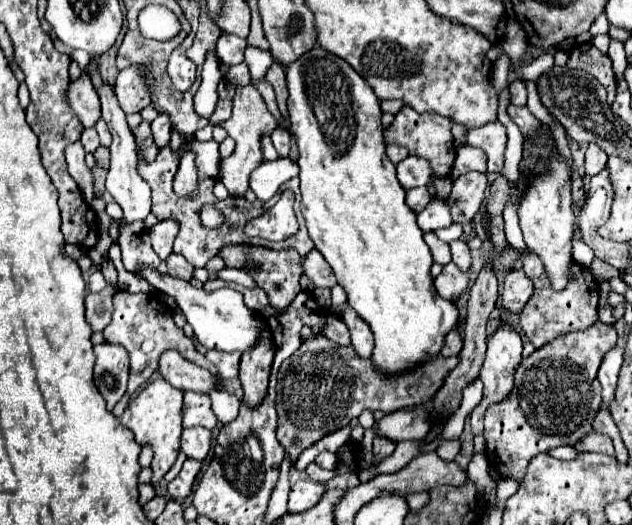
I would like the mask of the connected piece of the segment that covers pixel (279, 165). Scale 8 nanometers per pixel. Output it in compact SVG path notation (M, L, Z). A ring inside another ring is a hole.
M276 159L262 163L254 173L250 173L250 189L256 193L260 201L268 201L274 197L278 187L292 177L298 177L300 169L290 159Z

